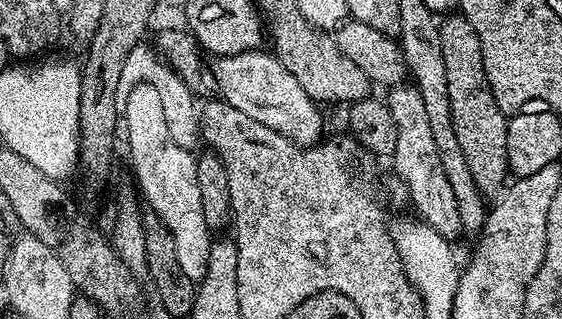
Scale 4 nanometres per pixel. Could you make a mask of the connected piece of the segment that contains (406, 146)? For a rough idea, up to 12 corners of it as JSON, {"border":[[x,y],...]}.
{"border":[[412,84],[392,87],[391,165],[420,221],[463,234],[431,123]]}

